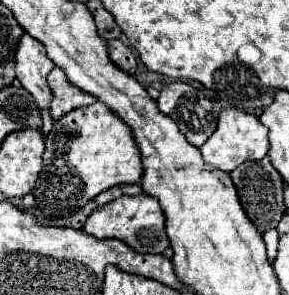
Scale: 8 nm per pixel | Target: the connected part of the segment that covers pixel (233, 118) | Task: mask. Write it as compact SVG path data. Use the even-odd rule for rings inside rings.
M224 108L220 112L218 126L216 126L214 134L206 140L206 144L200 150L202 150L202 156L208 164L212 164L224 172L232 172L242 162L262 160L266 156L266 152L268 152L268 128L262 126L262 122L254 114L248 114L248 112L236 110L236 108Z

